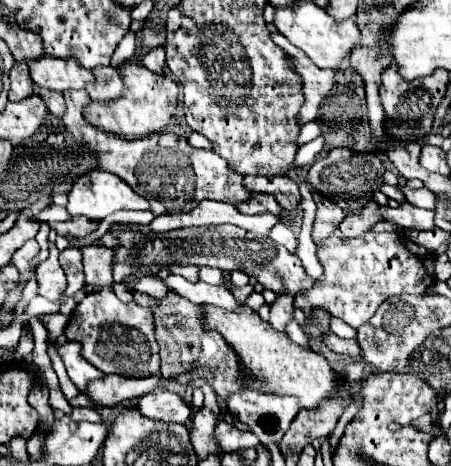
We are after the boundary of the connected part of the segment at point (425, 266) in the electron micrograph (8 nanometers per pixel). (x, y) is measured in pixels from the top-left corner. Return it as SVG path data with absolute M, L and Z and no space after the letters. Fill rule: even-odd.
M370 231L364 237L348 239L346 243L338 237L330 237L326 245L318 249L318 259L322 261L324 277L314 289L310 289L310 293L296 297L296 301L308 301L312 307L322 307L346 321L350 327L366 323L388 297L402 293L424 295L434 281L432 253L412 243L402 233Z

